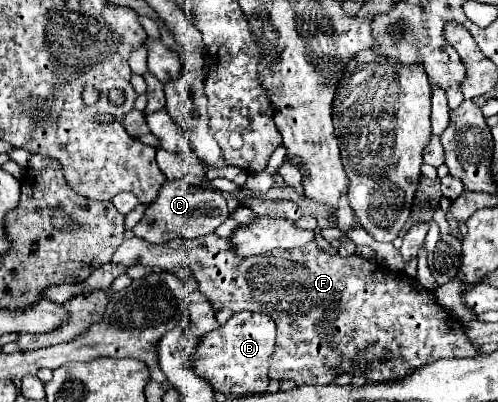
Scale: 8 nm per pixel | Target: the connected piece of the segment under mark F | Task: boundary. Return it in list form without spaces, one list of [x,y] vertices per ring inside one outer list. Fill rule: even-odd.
[[[217,233],[197,239],[175,239],[163,245],[131,237],[115,249],[111,263],[123,267],[159,267],[163,271],[171,271],[179,265],[191,267],[199,283],[199,291],[207,295],[219,323],[225,323],[233,313],[239,311],[267,313],[277,325],[277,347],[269,365],[269,377],[275,381],[293,379],[297,385],[327,385],[339,373],[363,373],[367,381],[387,381],[405,377],[413,369],[437,359],[477,355],[477,349],[473,349],[473,345],[469,343],[463,325],[455,317],[451,317],[437,303],[435,295],[419,285],[417,279],[393,273],[379,261],[367,261],[357,255],[331,255],[315,245],[315,241],[291,251],[267,251],[267,255],[239,259],[239,255],[231,251],[231,239],[219,237]]]

